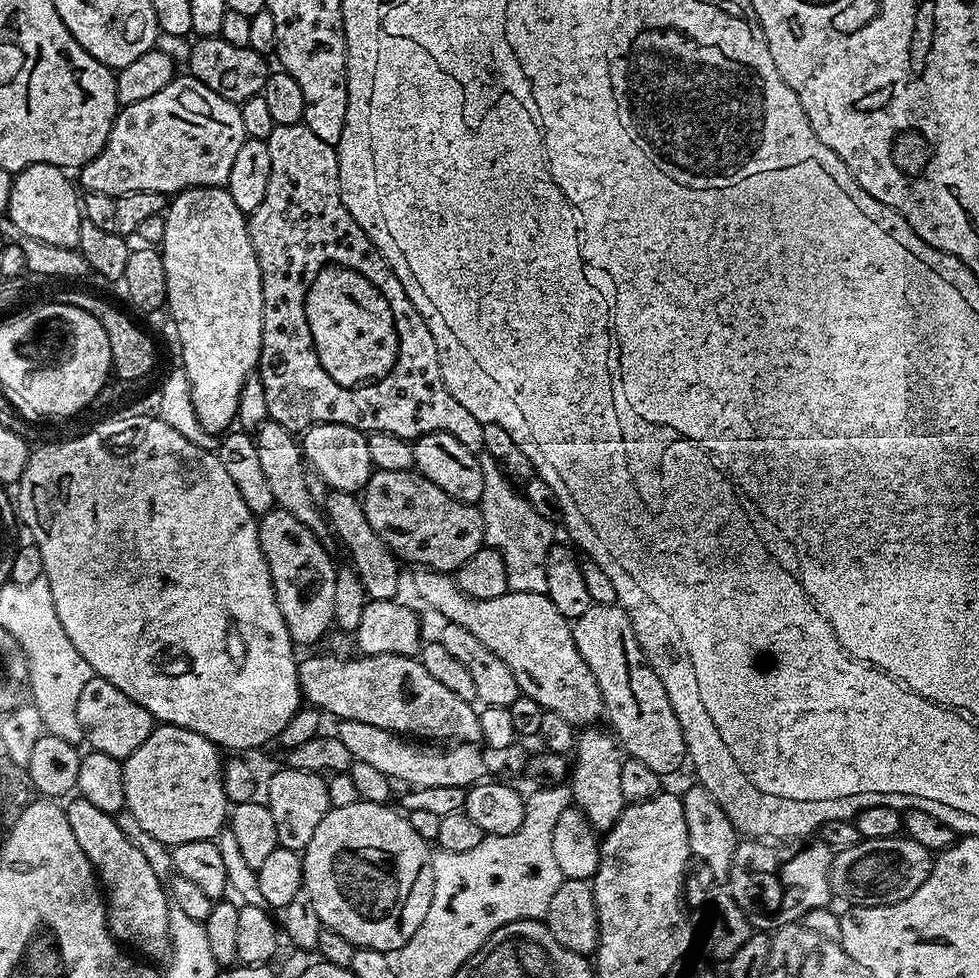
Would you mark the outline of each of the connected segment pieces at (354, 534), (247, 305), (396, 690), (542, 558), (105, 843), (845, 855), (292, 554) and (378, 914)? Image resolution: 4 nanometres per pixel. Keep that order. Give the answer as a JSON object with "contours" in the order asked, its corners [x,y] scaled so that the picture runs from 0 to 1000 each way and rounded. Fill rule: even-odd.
{"contours":[[[[342,501],[334,504],[336,507],[329,511],[329,522],[337,537],[338,543],[343,544],[345,551],[351,555],[351,560],[355,563],[359,580],[364,582],[366,591],[373,601],[373,607],[376,613],[402,613],[406,612],[404,604],[409,601],[409,580],[410,574],[382,546],[382,538],[374,534],[372,516],[369,508],[362,503],[345,503]]],[[[232,191],[224,192],[189,192],[188,195],[179,197],[175,201],[170,213],[169,241],[165,248],[165,261],[170,272],[170,308],[171,318],[176,318],[180,326],[180,344],[188,357],[184,364],[188,367],[186,377],[193,389],[194,403],[197,407],[198,422],[201,423],[202,431],[211,442],[228,444],[238,437],[243,419],[243,403],[247,403],[247,395],[251,387],[258,383],[259,377],[266,371],[266,355],[268,354],[268,337],[270,336],[270,306],[268,305],[268,288],[266,287],[266,273],[257,245],[253,241],[253,227],[251,218],[239,211],[239,202],[235,202]]],[[[315,671],[302,681],[306,711],[321,725],[328,729],[343,732],[344,737],[361,736],[374,738],[390,746],[412,751],[417,755],[428,755],[433,759],[469,759],[486,761],[490,754],[490,729],[479,717],[468,714],[456,701],[450,701],[444,693],[439,693],[429,680],[428,674],[420,671],[373,671],[361,674],[332,671]]],[[[494,464],[490,466],[490,475],[492,509],[488,518],[494,531],[494,555],[513,569],[519,603],[558,607],[558,571],[566,555],[565,533],[554,530],[534,505],[523,500],[524,492],[516,486],[510,469]]],[[[85,816],[77,817],[70,817],[68,819],[70,822],[67,822],[72,849],[76,849],[76,857],[80,857],[84,873],[88,873],[95,892],[104,905],[110,930],[110,950],[124,966],[132,970],[140,969],[135,971],[144,979],[155,984],[163,981],[166,983],[174,973],[172,967],[174,917],[164,897],[159,896],[157,890],[153,890],[153,881],[145,877],[145,869],[141,869],[141,865],[137,865],[137,861],[133,861],[129,853],[125,853],[115,831],[100,828],[100,824],[95,824]]],[[[920,853],[909,857],[878,858],[874,864],[857,868],[852,875],[852,908],[871,925],[909,926],[930,918],[952,889],[954,875],[946,869],[946,865],[938,865],[938,861]]],[[[285,521],[265,529],[264,554],[274,576],[282,615],[288,624],[288,632],[303,660],[330,655],[340,641],[341,603],[344,578],[339,578],[335,564],[330,560],[328,549],[308,538],[300,526]]],[[[369,817],[358,824],[336,825],[333,836],[329,836],[325,849],[321,849],[321,857],[317,857],[317,865],[308,872],[309,911],[314,923],[325,930],[327,944],[334,952],[349,955],[353,963],[365,969],[404,975],[423,959],[423,951],[431,947],[431,939],[435,939],[435,930],[439,930],[443,885],[438,860],[428,855],[417,836],[398,825],[395,821],[383,822]]]]}

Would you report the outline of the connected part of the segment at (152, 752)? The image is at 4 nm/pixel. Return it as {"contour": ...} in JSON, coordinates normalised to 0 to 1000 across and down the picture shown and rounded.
{"contour":[[[177,740],[156,743],[149,759],[126,778],[130,829],[141,836],[145,849],[173,865],[221,859],[235,833],[225,772],[222,762],[198,746]]]}

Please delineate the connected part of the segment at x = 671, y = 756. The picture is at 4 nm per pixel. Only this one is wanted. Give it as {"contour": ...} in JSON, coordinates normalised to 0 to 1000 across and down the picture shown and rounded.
{"contour":[[[606,617],[594,632],[584,638],[584,651],[599,681],[607,689],[617,715],[619,736],[622,736],[632,764],[645,776],[664,783],[676,796],[682,796],[701,781],[697,742],[684,722],[684,714],[672,689],[658,674],[644,632],[632,618]]]}

